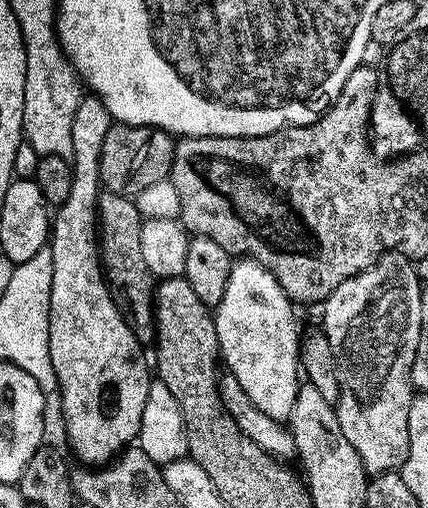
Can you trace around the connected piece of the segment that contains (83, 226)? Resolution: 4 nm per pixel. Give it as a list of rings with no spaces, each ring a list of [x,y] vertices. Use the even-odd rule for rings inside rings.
[[[80,97],[77,113],[73,115],[73,188],[69,188],[69,197],[54,211],[50,223],[53,284],[49,356],[59,381],[57,395],[63,405],[67,442],[78,461],[88,468],[110,462],[138,439],[141,412],[145,412],[145,400],[153,381],[148,359],[147,362],[143,359],[144,347],[135,339],[135,333],[111,298],[99,257],[99,161],[101,144],[105,144],[111,125],[112,116],[99,98]]]

